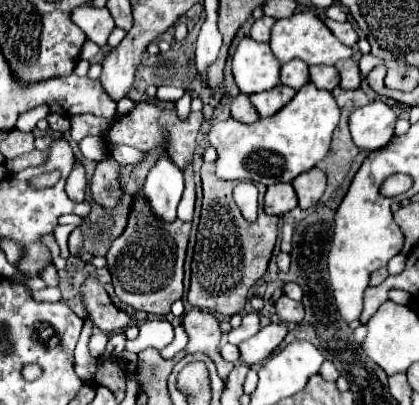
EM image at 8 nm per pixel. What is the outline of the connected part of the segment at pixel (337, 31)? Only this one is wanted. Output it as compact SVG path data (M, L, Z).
M325 19L325 25L333 31L333 35L341 41L341 43L345 43L345 45L349 45L349 47L353 47L355 43L357 43L357 33L355 33L355 29L353 29L353 25L349 23L349 21L345 21L345 23L339 23L339 21L331 21L331 19Z

